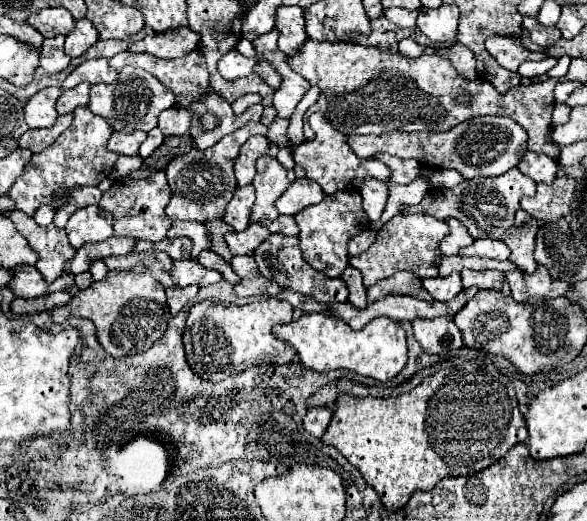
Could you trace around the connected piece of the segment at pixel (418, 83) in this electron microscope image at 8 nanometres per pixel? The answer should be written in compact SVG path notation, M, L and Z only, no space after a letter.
M308 39L306 43L302 43L298 53L288 59L288 65L296 73L300 73L308 83L320 87L320 101L316 101L316 105L310 107L306 113L322 111L332 121L334 129L338 129L346 135L350 135L350 133L382 135L388 131L446 131L446 129L452 129L454 125L458 125L460 121L466 121L466 119L472 119L478 115L502 115L502 117L514 119L520 127L526 129L530 151L546 153L548 157L558 161L560 149L556 143L546 143L546 133L552 127L552 109L554 109L552 89L560 79L546 79L544 83L526 85L526 87L518 85L518 87L510 89L508 93L498 95L494 85L490 85L488 81L482 81L482 79L466 81L448 59L431 54L434 53L434 49L436 47L424 47L412 39L404 39L398 43L398 52L394 53L394 61L392 61L392 55L388 53L388 49L366 47L366 45L358 45L358 43L350 43L350 41Z

